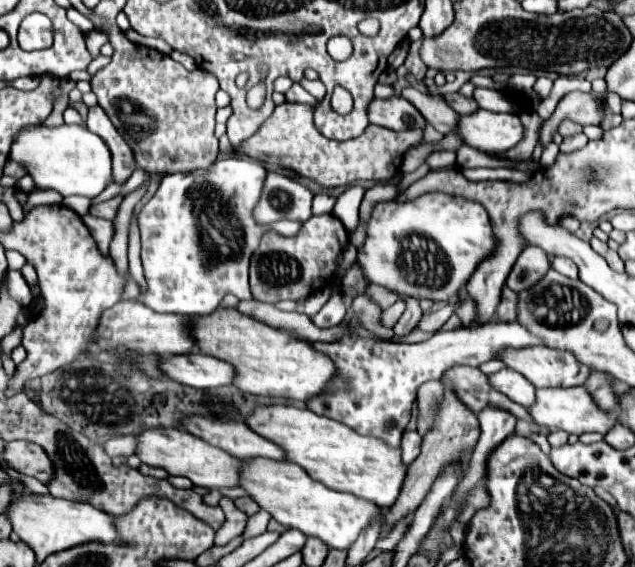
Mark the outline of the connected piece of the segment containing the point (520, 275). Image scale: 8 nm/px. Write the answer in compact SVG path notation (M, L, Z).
M528 246L518 256L518 260L506 280L506 286L512 288L514 292L528 290L530 286L534 286L534 282L540 282L548 270L550 270L550 262L548 262L546 252L538 246Z

